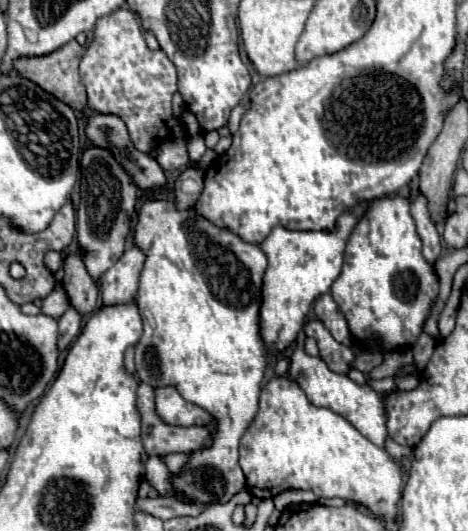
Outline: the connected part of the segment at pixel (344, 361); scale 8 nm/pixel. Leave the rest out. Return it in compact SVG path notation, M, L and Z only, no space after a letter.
M308 321L304 327L308 337L314 337L318 341L318 349L320 349L320 357L326 361L326 365L336 371L336 373L348 373L350 371L350 363L354 361L354 353L350 351L350 347L338 343L330 331L322 325L322 321Z

